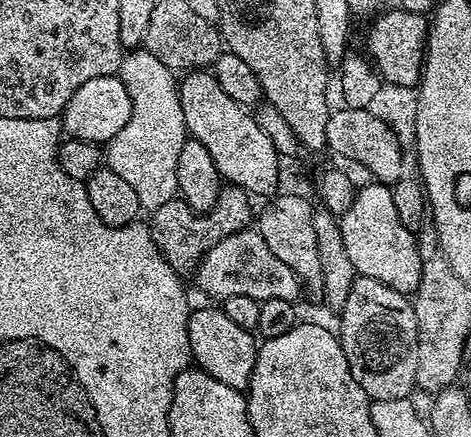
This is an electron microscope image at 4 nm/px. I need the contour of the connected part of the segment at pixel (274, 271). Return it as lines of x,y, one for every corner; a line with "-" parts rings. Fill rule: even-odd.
256,229
237,231
224,241
220,241
208,249
205,257
196,265
198,287
206,295
211,295
211,300
221,301
228,297
252,297
256,300
288,299
297,300
300,284
296,273
264,245
264,237

